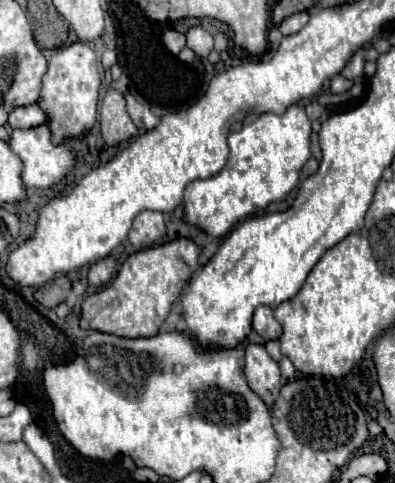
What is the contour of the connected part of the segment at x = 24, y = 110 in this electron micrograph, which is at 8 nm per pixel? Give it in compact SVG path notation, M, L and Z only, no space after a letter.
M36 104L18 106L10 112L10 118L8 118L8 124L12 128L32 128L44 122L46 122L46 114Z

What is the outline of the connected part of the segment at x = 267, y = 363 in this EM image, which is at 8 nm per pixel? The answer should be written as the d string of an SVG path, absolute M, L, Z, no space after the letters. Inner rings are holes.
M248 344L244 374L248 378L248 386L260 396L260 400L268 408L272 408L282 388L280 368L262 344Z

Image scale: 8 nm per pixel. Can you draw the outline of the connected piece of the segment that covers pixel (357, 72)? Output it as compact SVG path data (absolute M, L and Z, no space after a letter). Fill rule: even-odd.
M358 50L354 56L352 56L352 60L350 60L350 64L346 64L346 68L340 72L344 78L348 78L348 80L356 80L356 78L364 78L364 62L366 62L366 58L364 58L366 54L364 54L364 50Z

